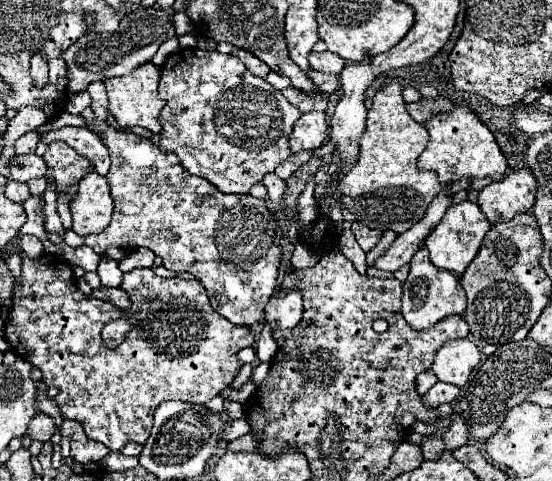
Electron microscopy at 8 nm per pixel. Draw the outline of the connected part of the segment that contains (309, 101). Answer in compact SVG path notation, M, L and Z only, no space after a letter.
M293 86L285 88L281 92L293 106L297 106L301 112L311 112L311 110L327 110L327 98L317 94L317 96L309 96L309 94L301 94L301 90L295 90Z

